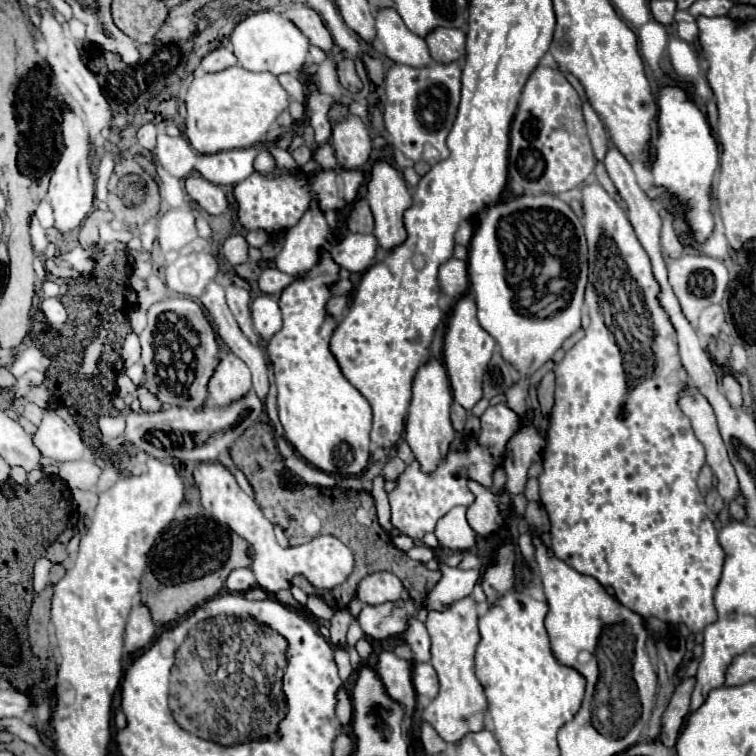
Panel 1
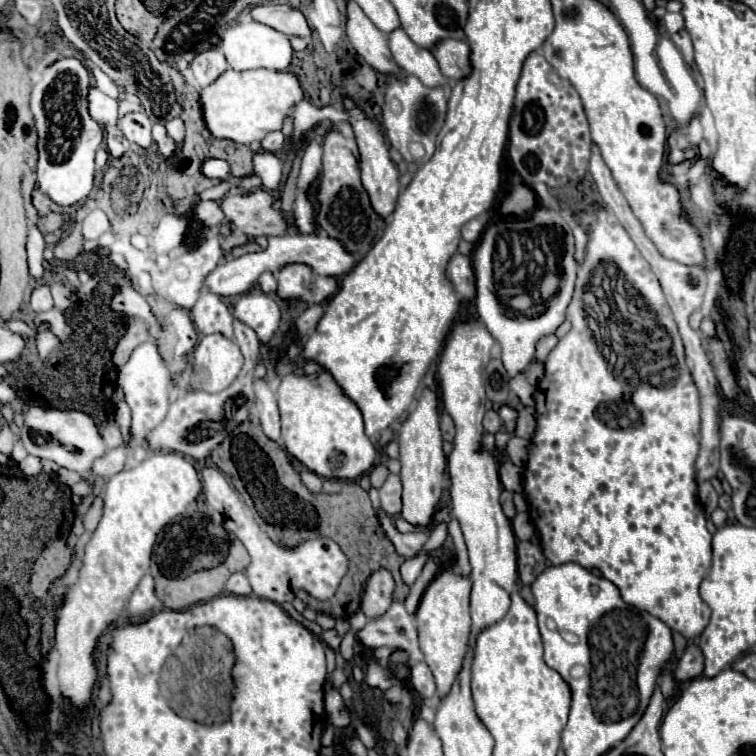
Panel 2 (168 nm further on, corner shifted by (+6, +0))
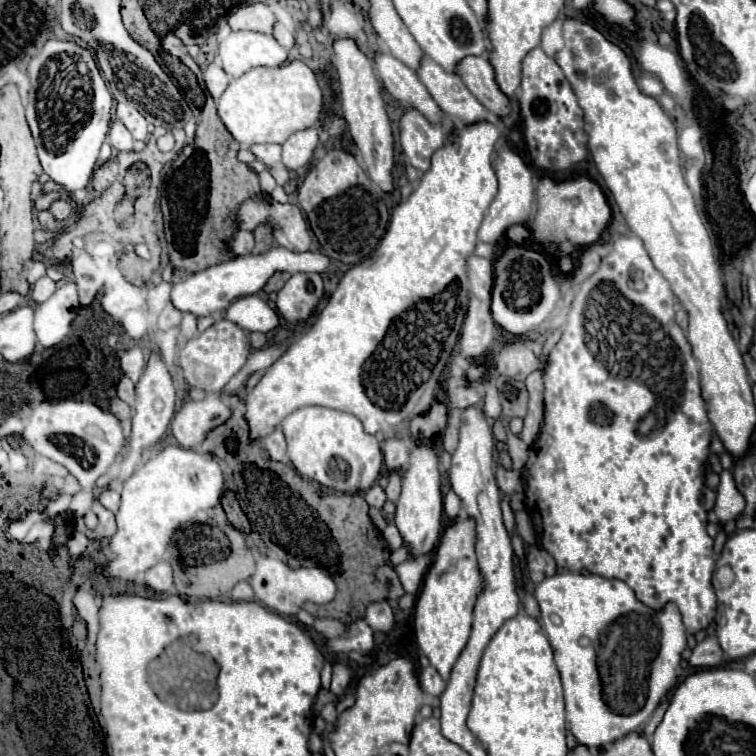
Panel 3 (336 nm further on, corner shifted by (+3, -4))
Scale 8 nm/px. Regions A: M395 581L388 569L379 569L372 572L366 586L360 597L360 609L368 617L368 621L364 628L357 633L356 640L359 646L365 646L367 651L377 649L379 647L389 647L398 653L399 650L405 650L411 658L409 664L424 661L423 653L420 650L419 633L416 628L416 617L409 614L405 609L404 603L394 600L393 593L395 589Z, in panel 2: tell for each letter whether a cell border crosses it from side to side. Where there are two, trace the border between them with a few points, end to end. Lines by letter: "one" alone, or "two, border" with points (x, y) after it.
A: two, border (394, 600), (381, 615), (368, 619)

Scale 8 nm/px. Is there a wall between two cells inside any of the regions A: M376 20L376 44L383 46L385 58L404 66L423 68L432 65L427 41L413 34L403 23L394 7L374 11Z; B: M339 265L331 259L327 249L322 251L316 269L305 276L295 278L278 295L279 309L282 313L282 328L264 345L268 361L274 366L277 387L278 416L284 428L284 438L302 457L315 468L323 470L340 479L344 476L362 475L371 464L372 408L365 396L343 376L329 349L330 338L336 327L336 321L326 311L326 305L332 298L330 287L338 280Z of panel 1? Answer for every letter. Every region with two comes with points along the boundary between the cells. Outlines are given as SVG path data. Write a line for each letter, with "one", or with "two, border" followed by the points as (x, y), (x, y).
A: one
B: one

